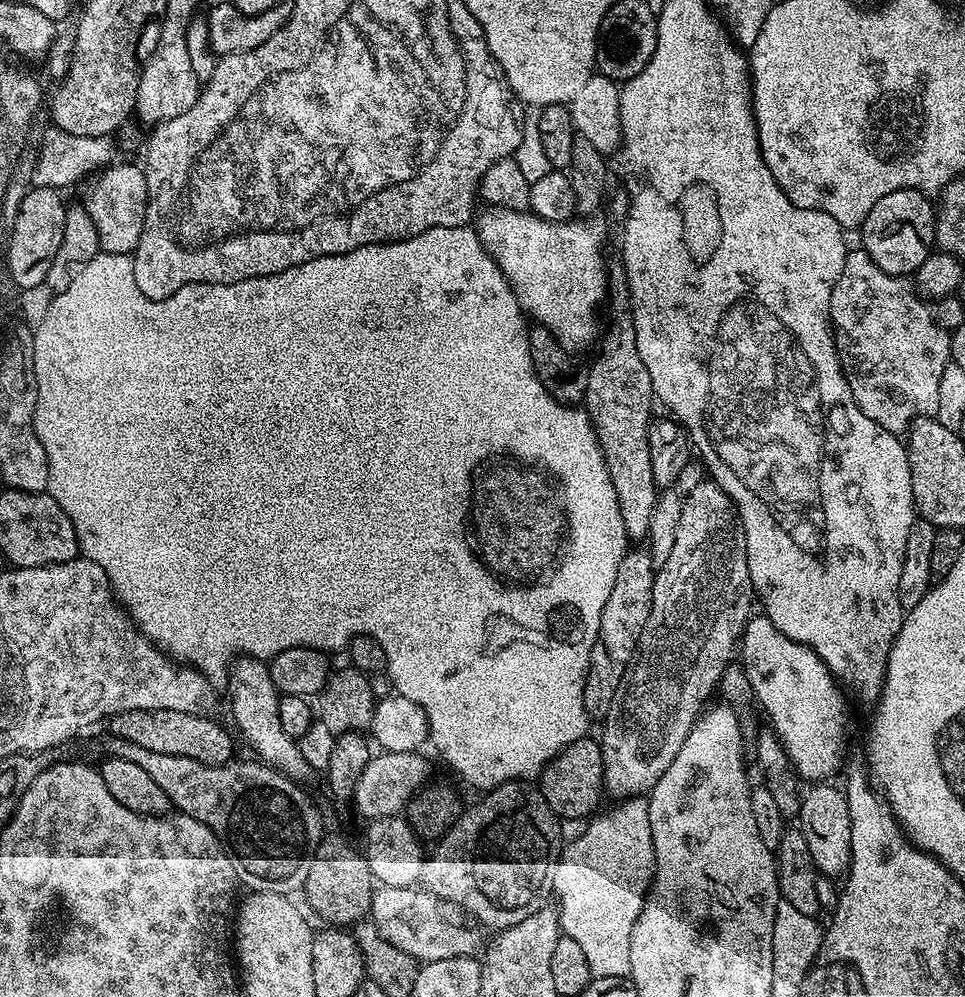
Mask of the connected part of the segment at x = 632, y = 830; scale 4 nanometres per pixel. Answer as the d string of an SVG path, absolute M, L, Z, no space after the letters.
M625 797L615 804L617 805L612 807L608 814L600 818L595 817L586 826L589 827L584 832L564 846L566 856L564 856L560 868L558 868L558 874L554 877L553 886L556 895L557 913L560 918L561 933L573 938L578 943L586 957L586 962L588 962L591 977L610 977L613 980L619 980L622 976L627 977L632 971L630 966L630 934L633 933L634 922L637 921L638 914L644 909L644 900L651 887L652 877L655 875L656 859L654 858L653 831L650 829L650 814L647 799L645 797Z

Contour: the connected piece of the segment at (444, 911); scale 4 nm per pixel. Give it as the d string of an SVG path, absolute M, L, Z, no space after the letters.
M420 886L377 887L372 894L370 922L386 942L398 946L398 950L410 954L417 962L429 964L442 958L475 957L481 951L481 929L469 923L451 904Z

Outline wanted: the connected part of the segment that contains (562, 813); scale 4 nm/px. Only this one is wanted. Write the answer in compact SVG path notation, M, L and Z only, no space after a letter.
M587 735L570 742L570 746L563 748L553 760L540 769L538 787L542 798L546 798L546 806L553 809L554 815L560 817L561 821L587 821L596 812L594 810L600 804L600 796L605 795L604 763L599 739Z

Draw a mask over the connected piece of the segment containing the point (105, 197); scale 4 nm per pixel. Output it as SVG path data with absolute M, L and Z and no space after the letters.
M116 162L96 177L97 180L89 186L88 193L82 199L82 205L97 230L100 252L131 256L138 246L138 238L142 238L142 226L146 222L148 191L144 169L139 163Z

